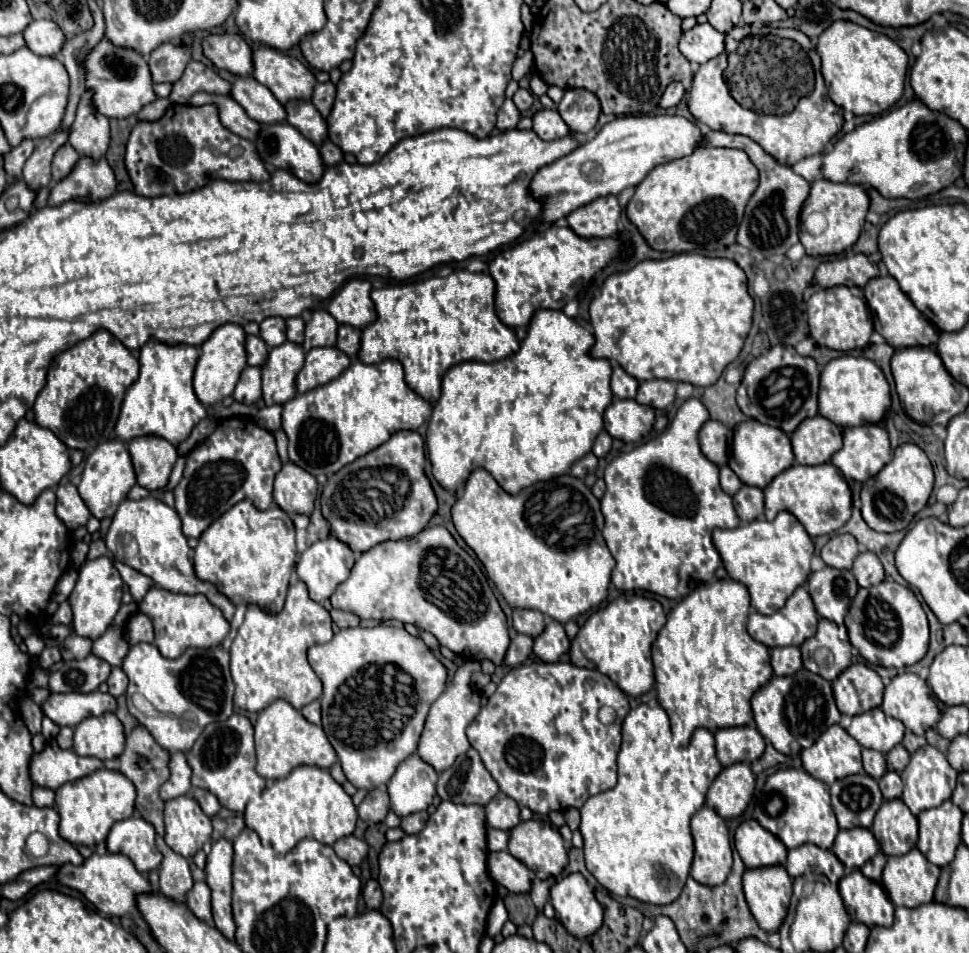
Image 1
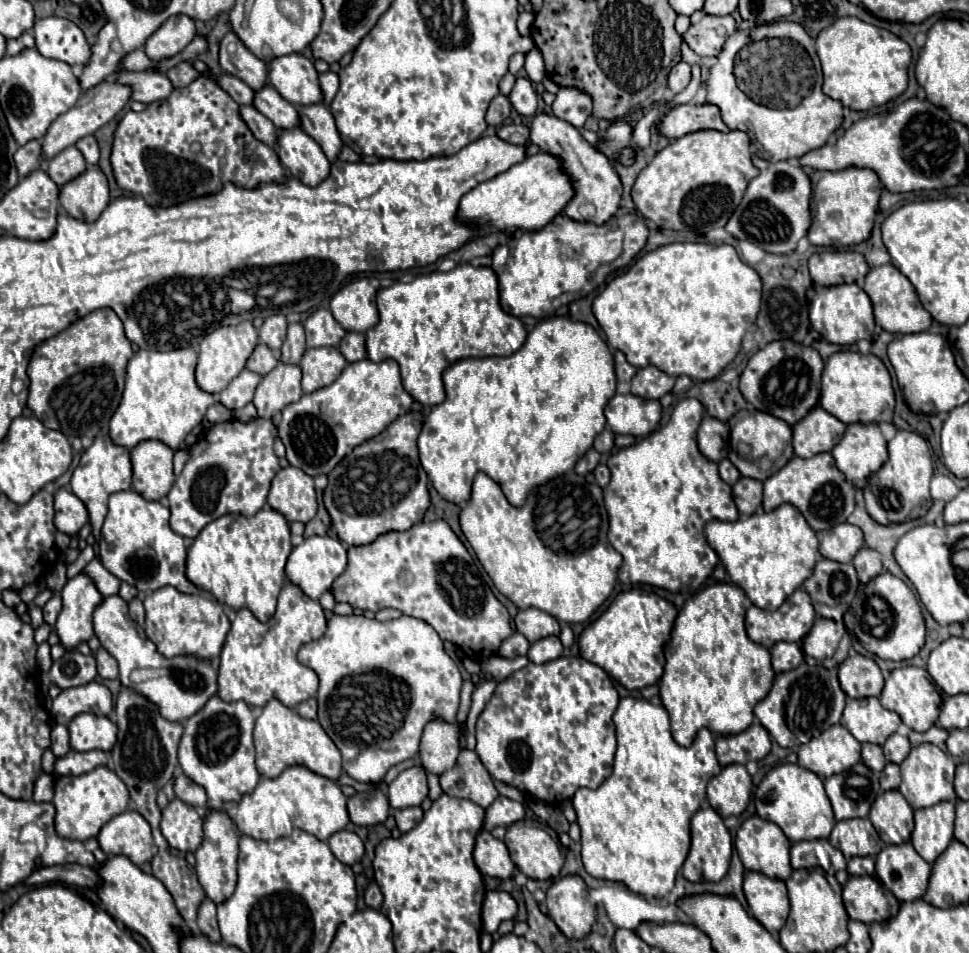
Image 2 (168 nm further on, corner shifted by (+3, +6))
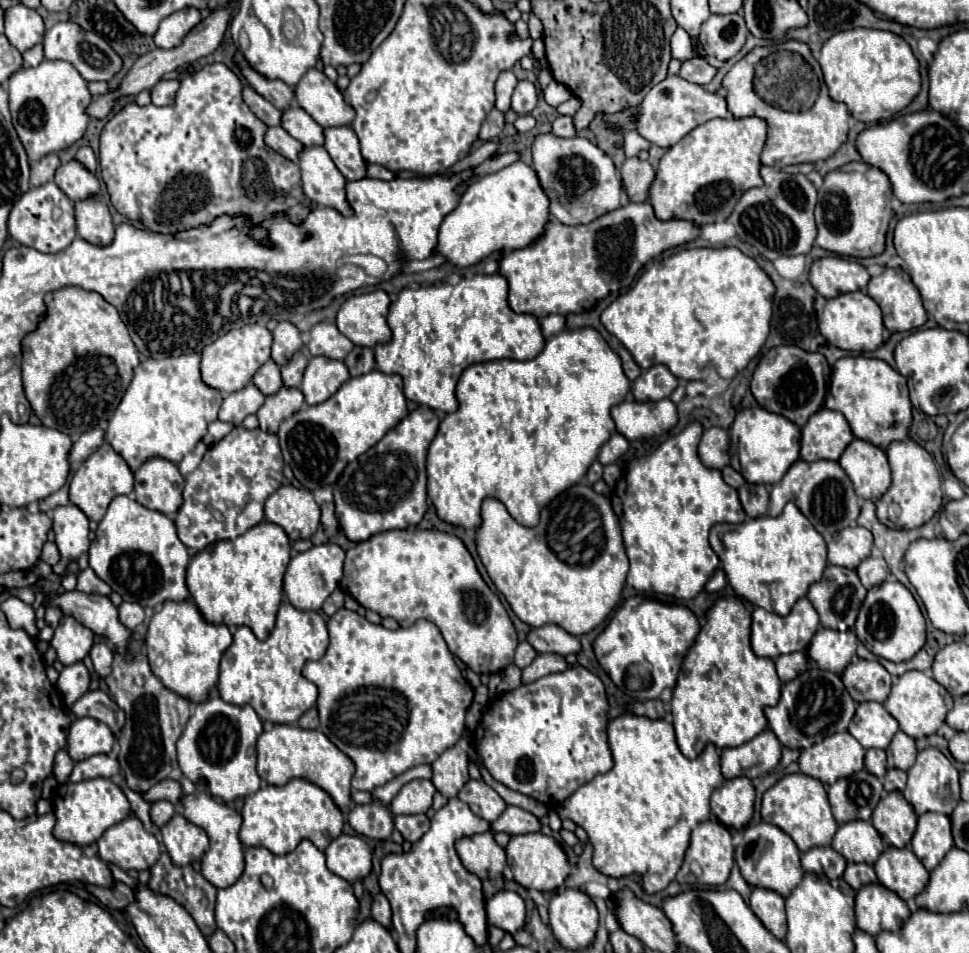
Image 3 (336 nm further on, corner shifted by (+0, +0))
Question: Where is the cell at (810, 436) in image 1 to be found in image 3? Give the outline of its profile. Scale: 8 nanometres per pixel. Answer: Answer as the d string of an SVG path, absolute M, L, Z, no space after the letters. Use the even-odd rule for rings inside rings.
M822 408L802 428L800 458L806 462L814 460L838 460L844 448L854 438L850 424L840 412Z

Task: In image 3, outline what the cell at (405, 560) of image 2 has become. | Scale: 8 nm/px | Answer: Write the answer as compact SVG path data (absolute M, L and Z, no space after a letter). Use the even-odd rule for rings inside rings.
M412 528L376 534L370 540L360 542L346 552L344 580L346 580L346 592L360 606L364 606L366 610L374 610L382 618L392 616L394 620L398 620L400 626L410 626L420 618L434 622L440 628L450 652L478 674L500 672L512 662L518 644L516 628L506 608L502 606L500 598L482 580L464 542L454 534L438 530L412 530Z

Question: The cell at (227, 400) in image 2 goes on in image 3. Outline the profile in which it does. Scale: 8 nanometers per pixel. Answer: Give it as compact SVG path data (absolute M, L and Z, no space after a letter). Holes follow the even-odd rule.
M250 382L242 390L224 396L218 418L224 422L232 422L234 426L240 426L248 414L256 414L262 402L264 402L264 394Z

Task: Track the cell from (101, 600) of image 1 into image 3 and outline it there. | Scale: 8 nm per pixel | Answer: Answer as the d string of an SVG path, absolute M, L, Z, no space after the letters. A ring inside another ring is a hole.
M62 616L60 626L54 630L54 638L50 642L56 648L58 660L68 666L80 662L94 644L94 632L82 626L76 618Z

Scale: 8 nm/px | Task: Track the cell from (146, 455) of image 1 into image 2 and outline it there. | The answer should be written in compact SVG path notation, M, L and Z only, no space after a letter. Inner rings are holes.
M145 440L131 450L133 488L145 500L161 500L173 486L173 450L157 440Z

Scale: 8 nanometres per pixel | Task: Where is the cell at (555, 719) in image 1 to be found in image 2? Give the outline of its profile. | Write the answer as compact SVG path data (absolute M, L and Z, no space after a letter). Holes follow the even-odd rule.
M561 656L547 664L527 664L497 684L493 698L477 720L477 756L489 774L547 804L569 800L577 788L599 788L613 770L615 724L613 712L619 694L603 668L579 658Z

